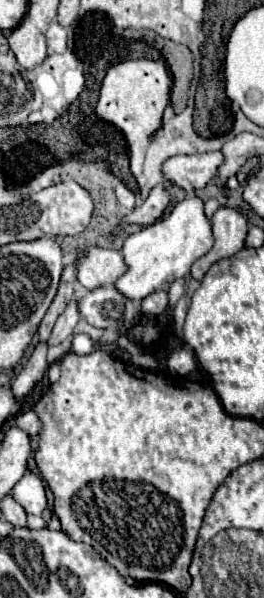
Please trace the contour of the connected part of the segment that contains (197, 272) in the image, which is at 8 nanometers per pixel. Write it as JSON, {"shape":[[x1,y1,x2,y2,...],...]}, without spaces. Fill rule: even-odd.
{"shape":[[222,207,212,215,212,233,214,233,214,247,194,261,190,269,190,277,202,281,206,271,220,259,232,257,244,247,244,239,248,233,248,223,242,213,230,207]]}

